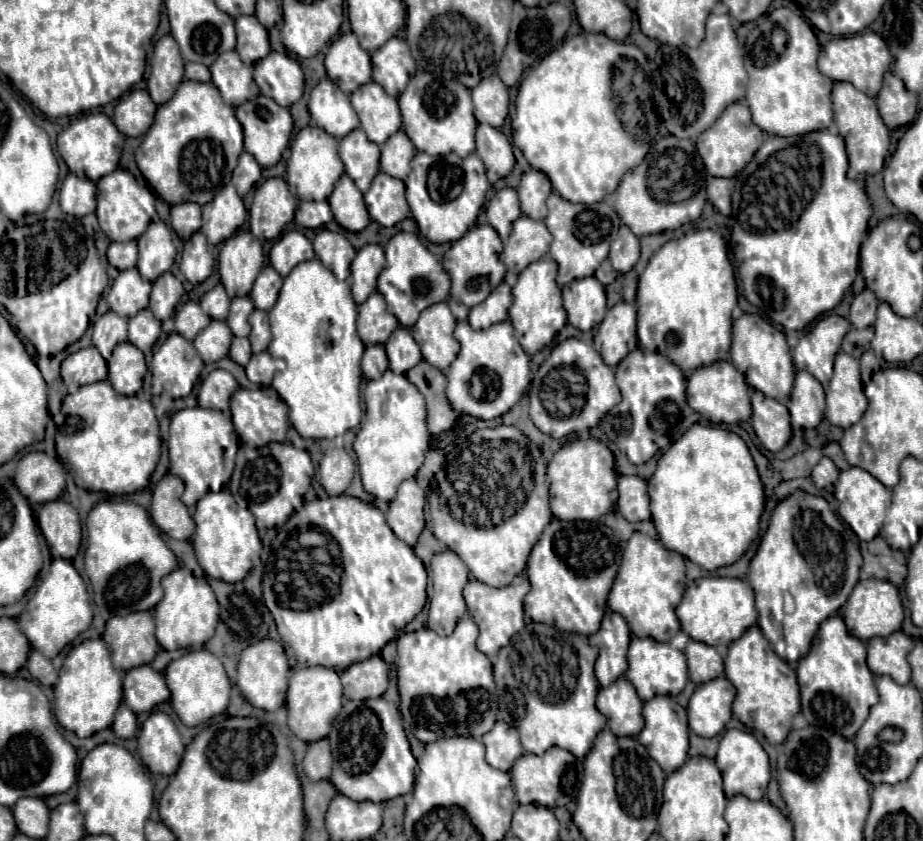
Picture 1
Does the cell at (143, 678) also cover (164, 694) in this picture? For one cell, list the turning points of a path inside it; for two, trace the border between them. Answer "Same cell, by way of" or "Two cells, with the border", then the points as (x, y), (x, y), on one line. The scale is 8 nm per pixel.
Same cell, by way of (159, 687)

